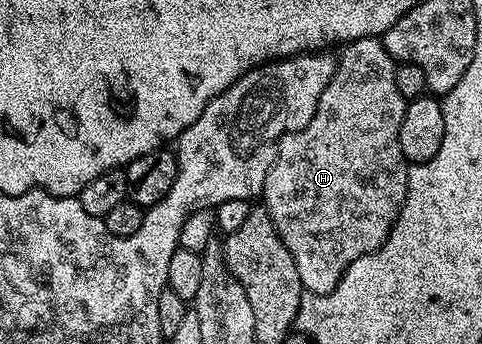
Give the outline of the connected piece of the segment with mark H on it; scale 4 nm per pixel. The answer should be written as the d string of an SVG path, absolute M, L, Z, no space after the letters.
M360 38L348 43L345 50L337 58L337 70L333 73L333 78L323 88L323 92L317 97L317 107L315 116L301 130L294 130L284 134L277 144L277 155L271 164L271 168L265 177L265 187L261 189L260 197L265 198L263 208L271 216L275 224L277 234L283 240L287 252L291 252L291 260L295 260L295 269L299 272L302 291L309 294L326 294L339 284L343 272L359 260L359 256L367 256L375 252L387 240L391 228L397 222L399 212L403 208L403 200L407 196L407 180L409 179L409 166L405 161L403 152L399 148L399 124L403 120L407 102L402 98L399 88L395 88L395 72L398 63L393 61L393 57L387 52L384 41L381 38Z

